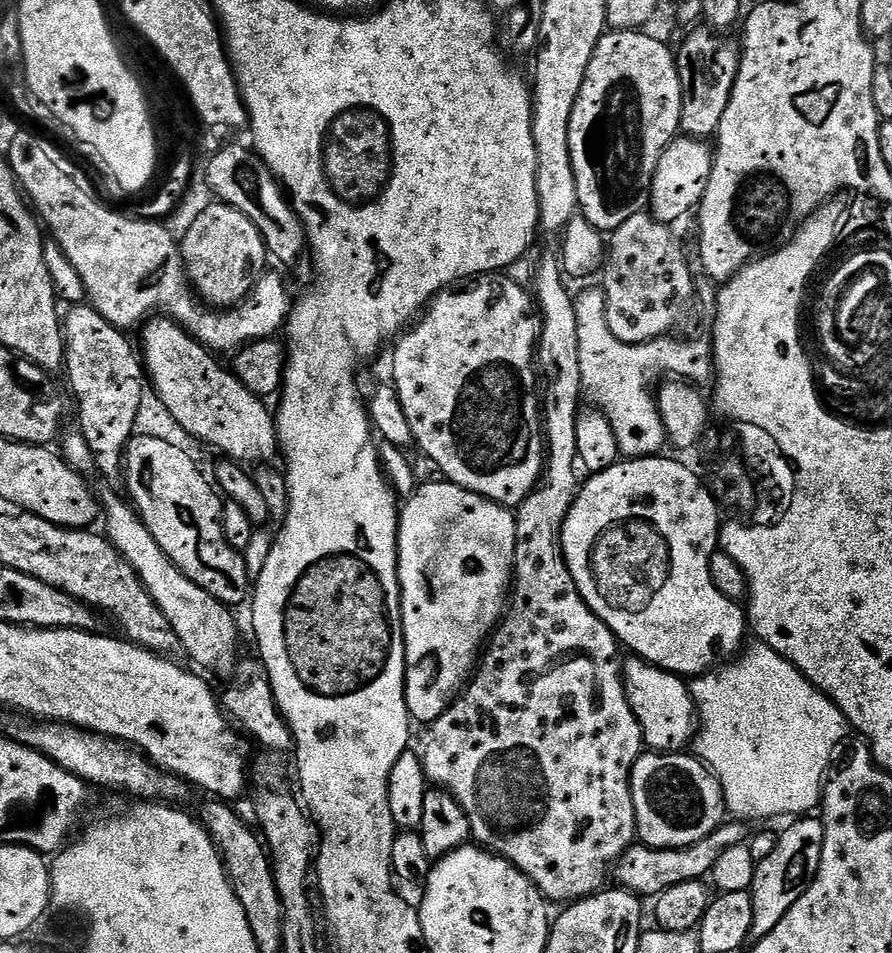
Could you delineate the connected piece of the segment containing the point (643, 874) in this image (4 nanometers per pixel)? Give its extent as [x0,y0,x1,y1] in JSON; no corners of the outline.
[614,822,745,898]

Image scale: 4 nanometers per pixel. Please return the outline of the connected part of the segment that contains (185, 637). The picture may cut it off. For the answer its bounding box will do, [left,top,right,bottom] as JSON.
[98,490,240,676]

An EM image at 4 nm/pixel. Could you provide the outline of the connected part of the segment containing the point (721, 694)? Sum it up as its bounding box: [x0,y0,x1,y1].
[691,644,846,822]

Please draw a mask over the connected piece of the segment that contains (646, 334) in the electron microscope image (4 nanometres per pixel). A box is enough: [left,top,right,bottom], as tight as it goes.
[602,210,696,344]

